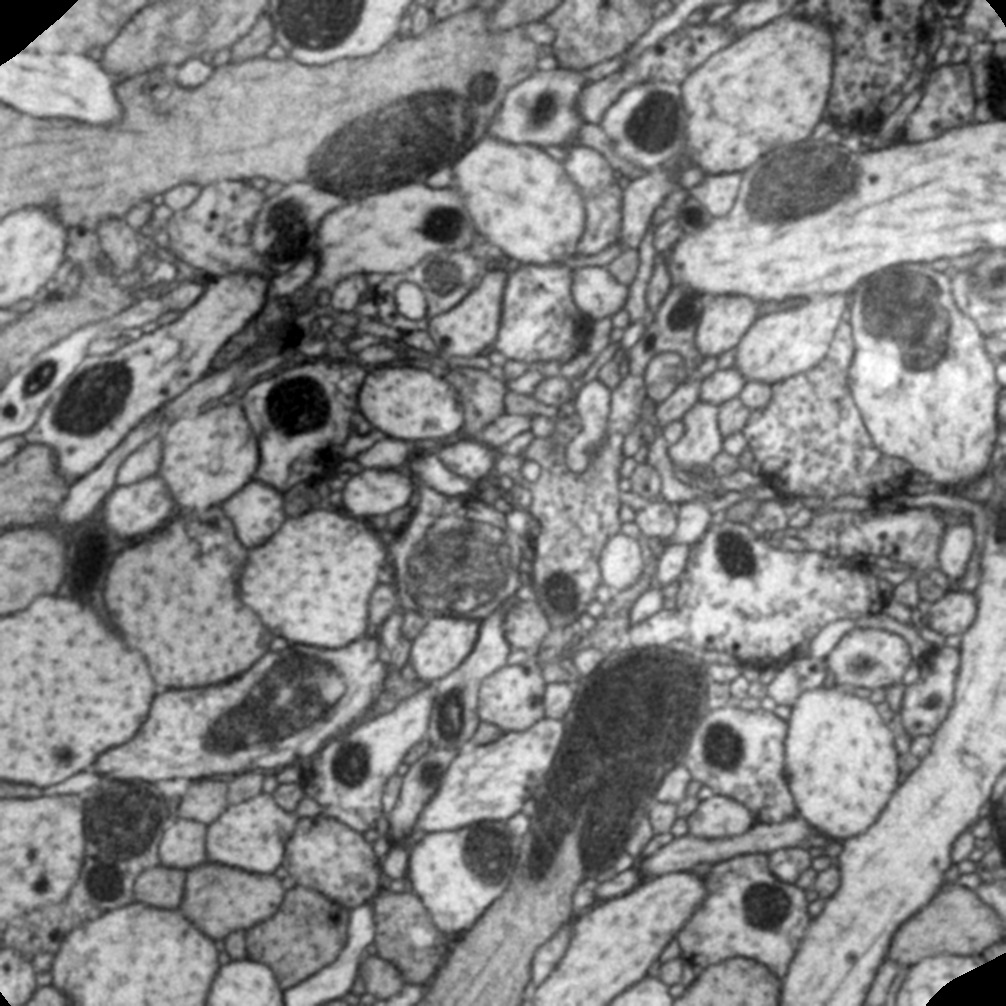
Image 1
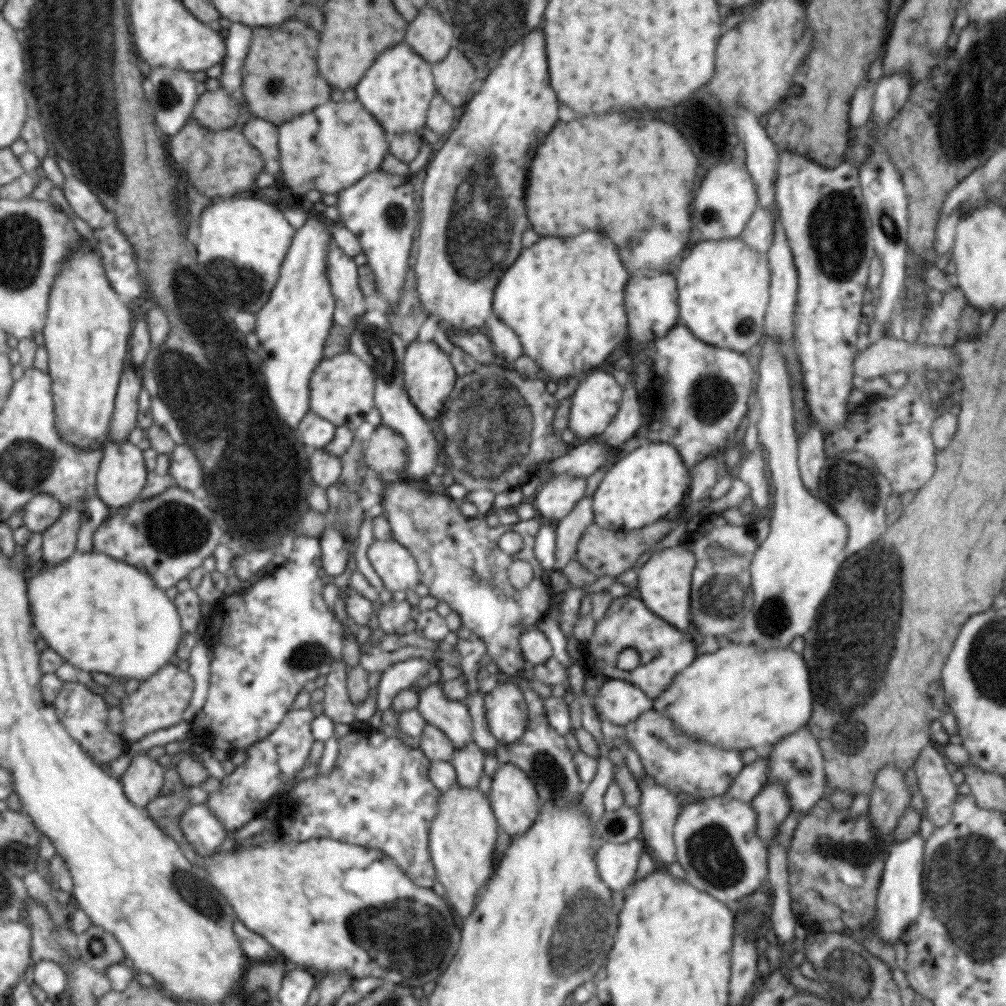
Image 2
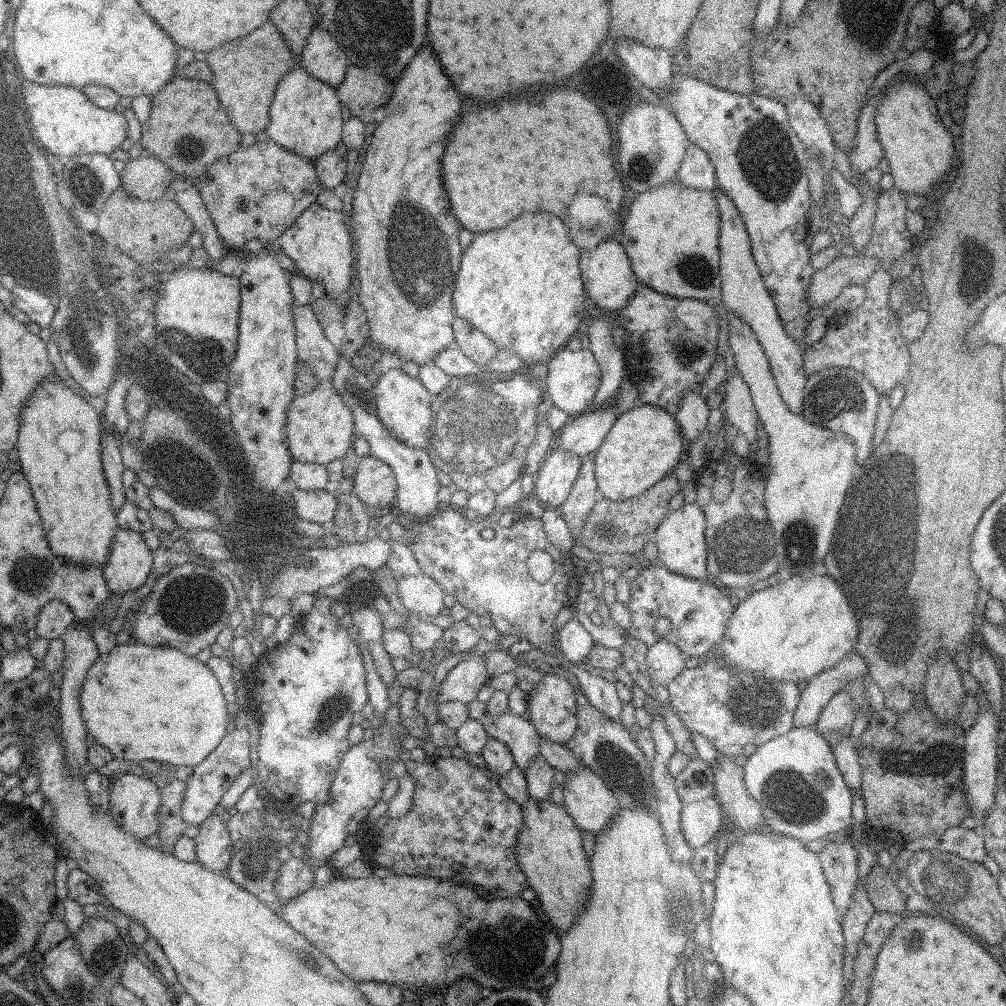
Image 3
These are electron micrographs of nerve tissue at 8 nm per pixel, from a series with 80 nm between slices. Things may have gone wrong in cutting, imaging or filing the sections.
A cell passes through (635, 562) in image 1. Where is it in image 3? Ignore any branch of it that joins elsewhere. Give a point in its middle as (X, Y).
(423, 597)

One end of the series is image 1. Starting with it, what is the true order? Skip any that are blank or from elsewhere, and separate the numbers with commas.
1, 2, 3

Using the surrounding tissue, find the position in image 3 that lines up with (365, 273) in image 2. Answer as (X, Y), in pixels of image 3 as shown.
(316, 310)

